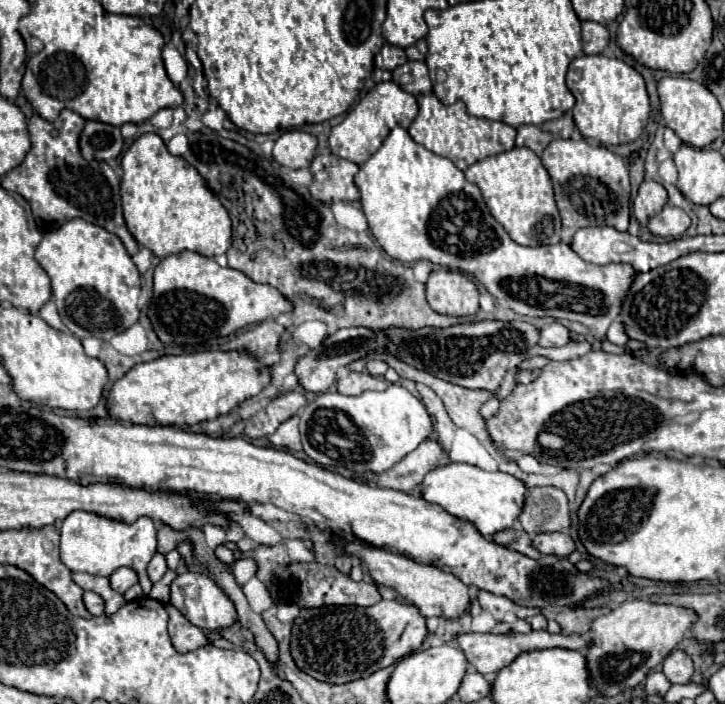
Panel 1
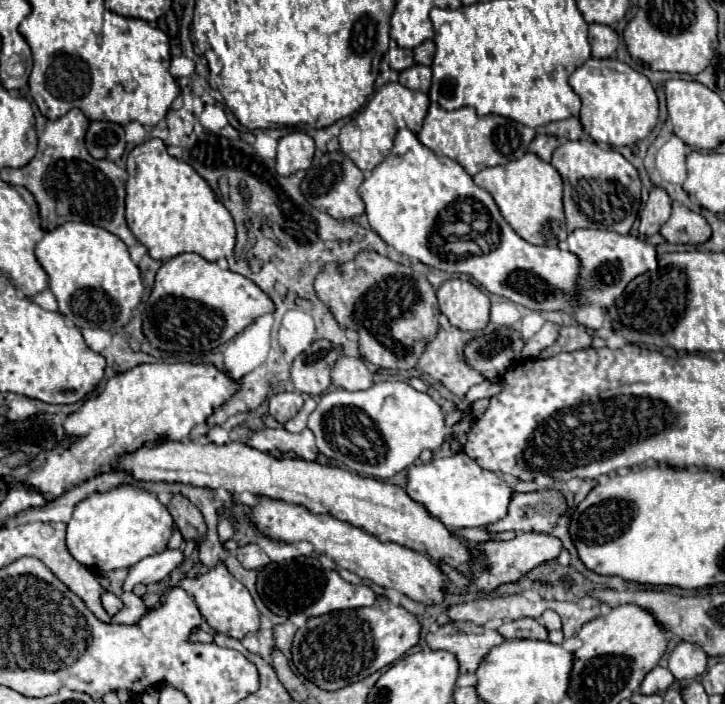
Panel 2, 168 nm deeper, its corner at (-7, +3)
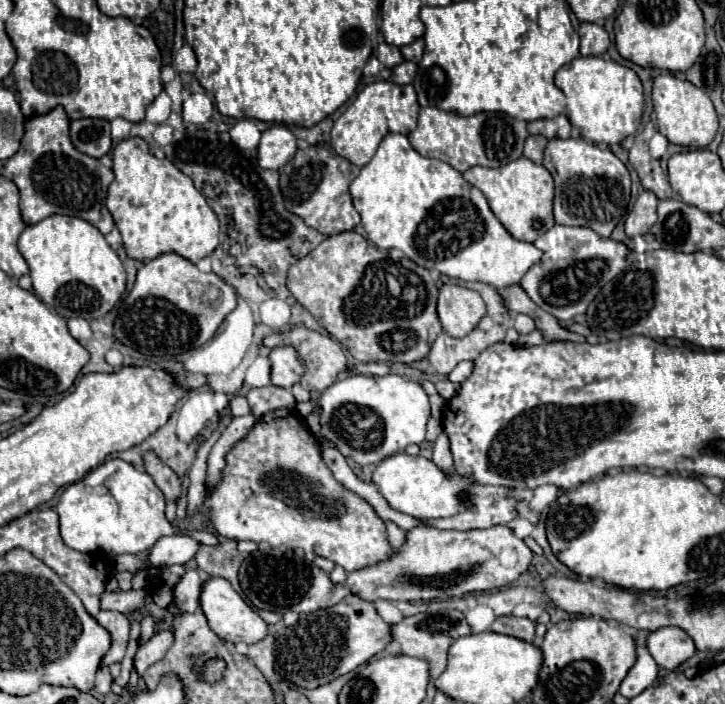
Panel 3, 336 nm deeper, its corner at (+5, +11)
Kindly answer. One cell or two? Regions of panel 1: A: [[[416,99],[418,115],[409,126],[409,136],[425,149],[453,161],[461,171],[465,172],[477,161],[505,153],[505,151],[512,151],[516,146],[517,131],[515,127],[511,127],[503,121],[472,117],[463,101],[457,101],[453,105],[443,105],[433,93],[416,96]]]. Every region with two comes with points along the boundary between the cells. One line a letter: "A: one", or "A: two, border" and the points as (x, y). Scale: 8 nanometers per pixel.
A: one

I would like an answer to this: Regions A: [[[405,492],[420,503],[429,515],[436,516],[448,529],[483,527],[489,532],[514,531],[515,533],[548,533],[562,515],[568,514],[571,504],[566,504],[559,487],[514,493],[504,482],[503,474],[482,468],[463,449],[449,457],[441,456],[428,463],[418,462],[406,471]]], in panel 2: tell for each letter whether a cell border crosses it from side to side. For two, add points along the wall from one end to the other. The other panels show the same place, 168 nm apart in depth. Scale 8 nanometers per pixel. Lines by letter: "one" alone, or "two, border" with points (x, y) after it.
A: two, border (514, 493), (511, 496), (505, 515), (501, 519), (497, 519), (483, 527)

